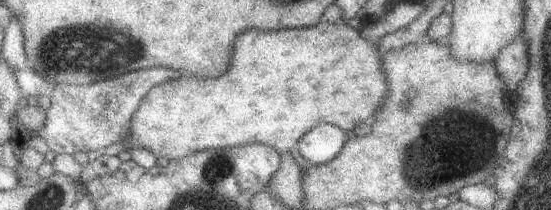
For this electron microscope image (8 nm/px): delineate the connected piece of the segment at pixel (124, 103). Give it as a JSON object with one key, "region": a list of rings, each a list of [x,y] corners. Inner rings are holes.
{"region":[[[152,68],[130,72],[126,76],[97,82],[89,85],[58,85],[51,92],[52,102],[47,111],[42,128],[32,132],[32,137],[39,136],[48,144],[48,148],[57,155],[75,155],[97,150],[101,152],[114,142],[126,142],[129,139],[130,125],[148,92],[166,80],[174,80],[182,72],[168,68]]]}

